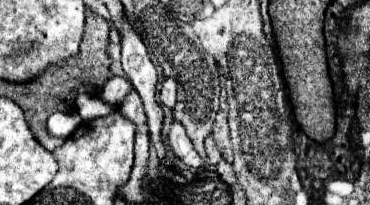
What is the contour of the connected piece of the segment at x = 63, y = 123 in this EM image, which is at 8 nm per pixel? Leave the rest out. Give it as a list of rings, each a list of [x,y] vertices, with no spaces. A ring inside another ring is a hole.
[[[51,114],[47,120],[47,132],[57,138],[69,138],[81,122],[79,114]]]

